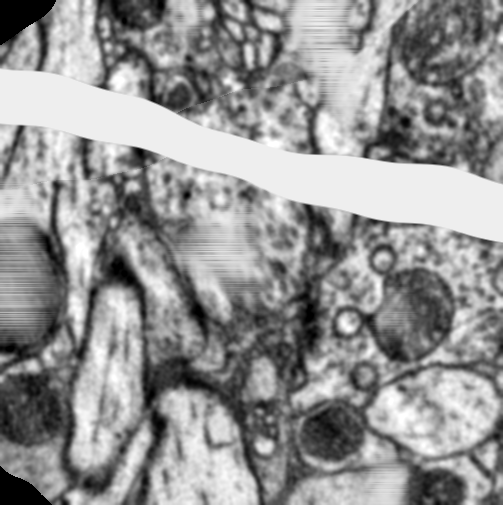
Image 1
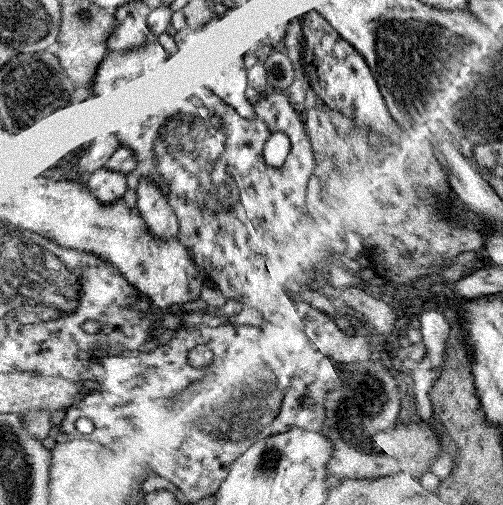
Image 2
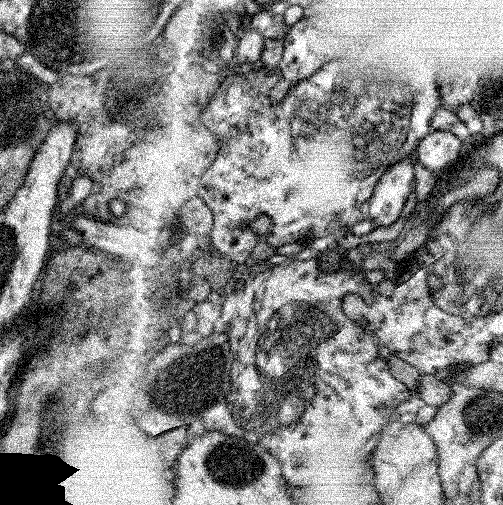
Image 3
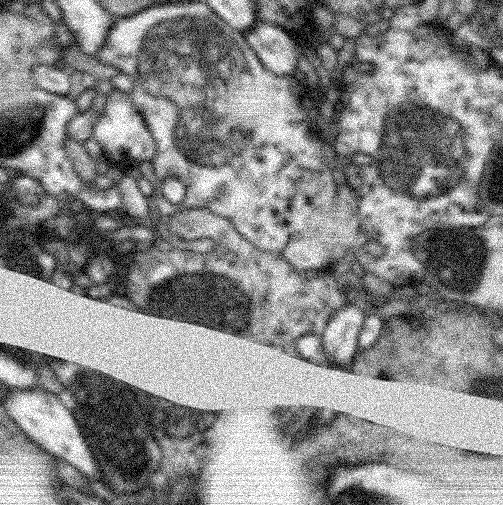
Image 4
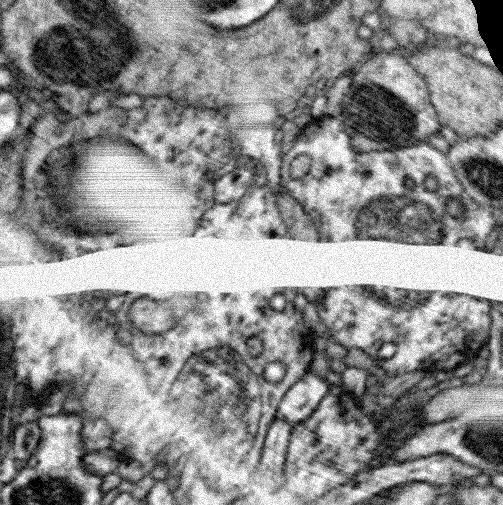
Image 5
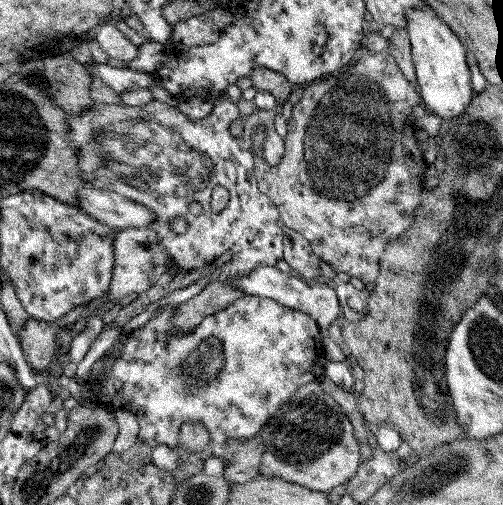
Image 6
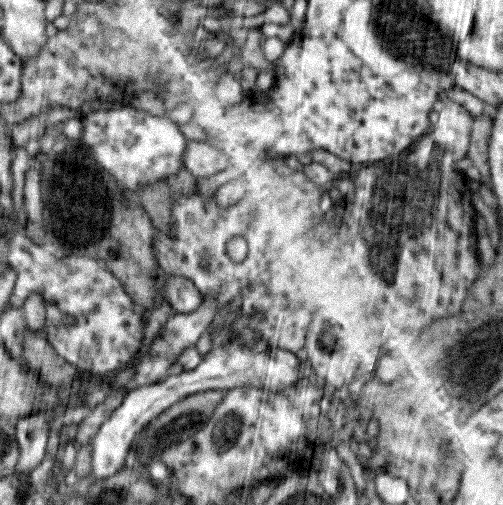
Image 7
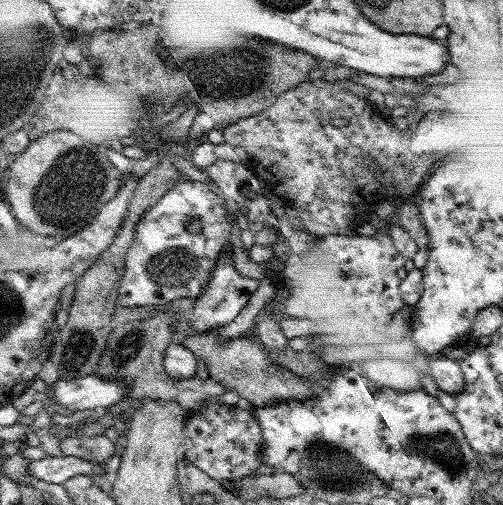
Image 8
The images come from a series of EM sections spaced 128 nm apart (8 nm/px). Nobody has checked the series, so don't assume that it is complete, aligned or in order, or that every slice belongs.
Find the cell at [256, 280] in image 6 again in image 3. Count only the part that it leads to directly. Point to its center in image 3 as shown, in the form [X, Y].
[126, 243]

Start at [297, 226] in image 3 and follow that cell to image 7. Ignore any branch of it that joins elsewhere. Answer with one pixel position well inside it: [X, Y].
[276, 275]

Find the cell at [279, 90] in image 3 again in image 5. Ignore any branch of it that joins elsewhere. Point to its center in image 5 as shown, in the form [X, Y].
[142, 430]

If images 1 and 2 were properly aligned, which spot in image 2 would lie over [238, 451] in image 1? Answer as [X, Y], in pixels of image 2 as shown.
[467, 350]

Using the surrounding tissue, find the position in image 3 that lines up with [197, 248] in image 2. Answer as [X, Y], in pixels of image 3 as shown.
[356, 201]

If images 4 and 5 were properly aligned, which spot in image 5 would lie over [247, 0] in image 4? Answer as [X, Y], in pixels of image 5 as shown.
[289, 464]

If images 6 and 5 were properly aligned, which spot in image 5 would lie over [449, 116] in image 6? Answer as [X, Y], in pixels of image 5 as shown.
[41, 94]

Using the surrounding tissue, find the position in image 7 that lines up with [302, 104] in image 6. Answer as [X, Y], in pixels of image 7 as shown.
[350, 178]

